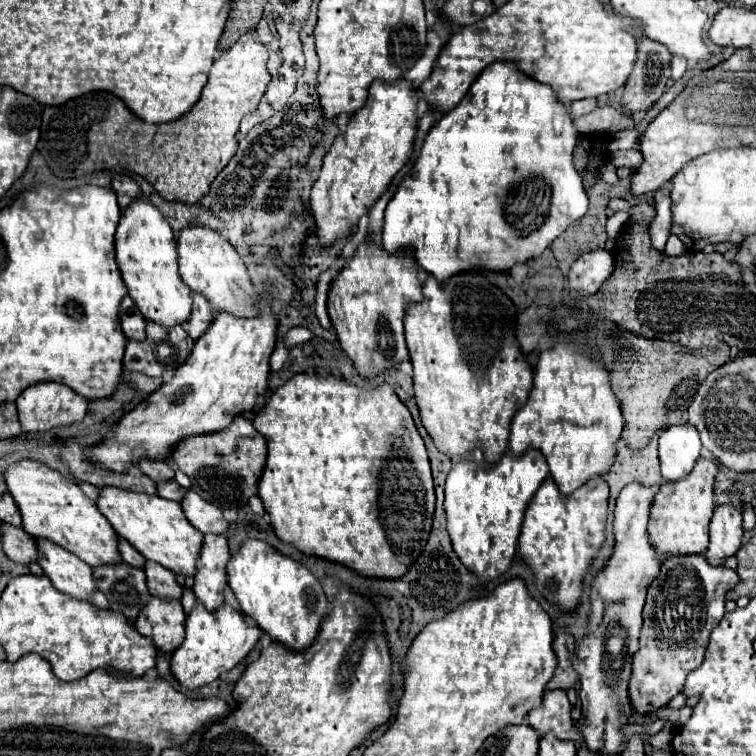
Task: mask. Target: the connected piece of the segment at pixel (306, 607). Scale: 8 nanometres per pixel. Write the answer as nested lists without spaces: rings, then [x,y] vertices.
[[[249,538],[229,558],[227,582],[241,610],[253,618],[261,630],[269,632],[273,640],[293,650],[303,650],[313,644],[321,620],[329,612],[327,596],[317,578],[301,562],[275,552],[267,542],[257,538]]]

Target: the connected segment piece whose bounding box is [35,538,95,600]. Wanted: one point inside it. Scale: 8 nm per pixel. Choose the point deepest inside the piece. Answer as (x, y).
(69, 574)

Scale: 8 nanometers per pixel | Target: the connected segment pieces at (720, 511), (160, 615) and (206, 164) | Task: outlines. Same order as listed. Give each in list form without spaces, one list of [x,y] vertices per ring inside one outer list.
[[[731,486],[729,490],[725,490],[725,494],[729,496],[729,502],[715,508],[709,524],[707,560],[715,566],[719,566],[723,558],[733,556],[741,546],[741,538],[743,538],[741,492],[735,486]]]
[[[153,596],[135,620],[139,634],[153,640],[161,652],[173,652],[185,638],[185,612],[179,600]]]
[[[251,30],[243,34],[235,46],[221,52],[221,56],[213,62],[209,72],[209,82],[203,88],[199,102],[181,118],[165,124],[149,124],[137,118],[121,98],[111,92],[89,92],[85,96],[73,98],[61,106],[45,106],[43,124],[41,124],[41,140],[37,144],[41,156],[49,164],[49,168],[57,176],[81,176],[93,170],[105,168],[121,168],[129,172],[137,172],[147,178],[153,188],[167,200],[183,200],[187,204],[195,204],[201,196],[209,192],[215,176],[227,166],[231,156],[237,150],[237,130],[239,122],[245,114],[253,112],[267,90],[271,76],[267,72],[269,52],[265,44],[257,40],[257,32]]]

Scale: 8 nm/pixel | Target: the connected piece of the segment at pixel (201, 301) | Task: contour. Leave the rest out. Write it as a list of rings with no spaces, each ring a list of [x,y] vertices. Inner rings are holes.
[[[193,294],[193,310],[191,310],[191,318],[187,322],[183,322],[181,326],[185,328],[185,332],[191,334],[193,340],[199,338],[201,332],[207,330],[207,326],[211,324],[213,320],[213,310],[211,310],[211,304],[205,296],[201,294]]]

